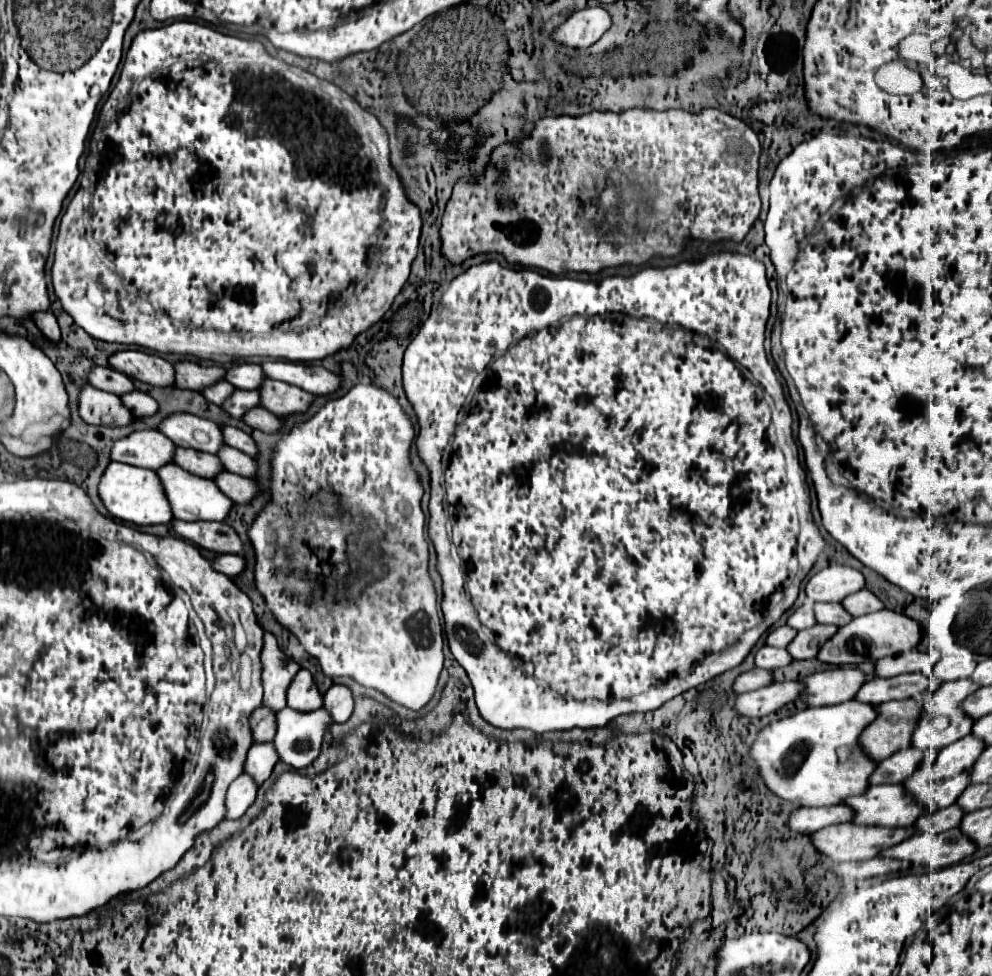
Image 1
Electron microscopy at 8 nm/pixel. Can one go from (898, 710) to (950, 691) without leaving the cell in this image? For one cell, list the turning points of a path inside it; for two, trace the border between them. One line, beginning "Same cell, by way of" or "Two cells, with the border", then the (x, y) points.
Two cells, with the border (910, 746), (912, 733), (921, 717), (921, 703), (917, 702), (915, 697)

